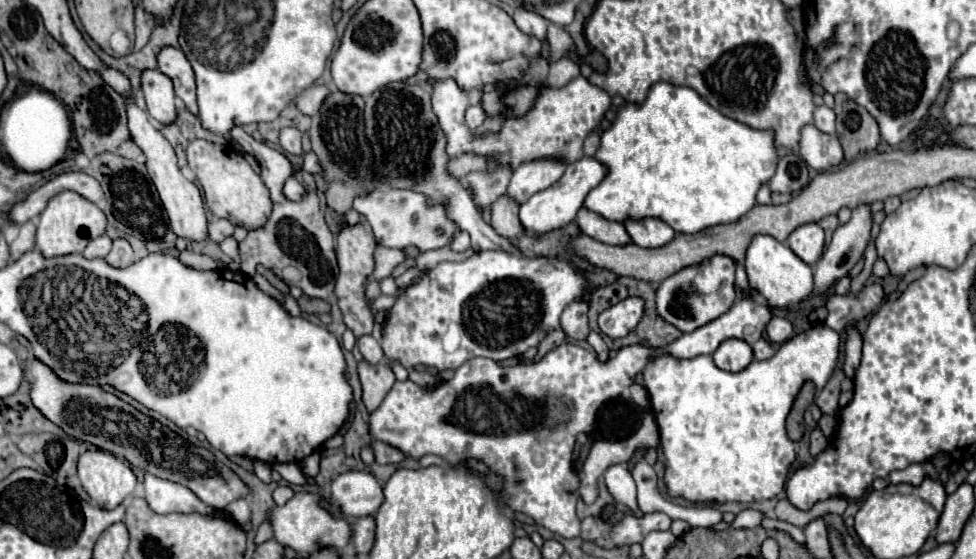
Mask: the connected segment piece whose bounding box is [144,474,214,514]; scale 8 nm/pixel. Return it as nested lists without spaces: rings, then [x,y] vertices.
[[[146,474],[144,486],[146,486],[146,502],[158,514],[172,514],[172,512],[212,514],[214,512],[214,508],[206,506],[194,492],[190,492],[182,484]]]

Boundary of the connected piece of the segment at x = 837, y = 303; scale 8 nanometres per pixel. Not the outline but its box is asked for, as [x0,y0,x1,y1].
[826,284,884,334]

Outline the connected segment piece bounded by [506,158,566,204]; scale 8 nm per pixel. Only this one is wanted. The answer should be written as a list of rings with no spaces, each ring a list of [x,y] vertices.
[[[550,158],[520,164],[510,178],[506,196],[516,200],[518,204],[524,204],[532,194],[546,190],[554,182],[558,182],[560,176],[564,174],[564,166],[566,166],[564,162]]]

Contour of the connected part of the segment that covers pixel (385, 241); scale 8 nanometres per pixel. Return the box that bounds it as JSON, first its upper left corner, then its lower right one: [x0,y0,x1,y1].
[354,190,460,252]

